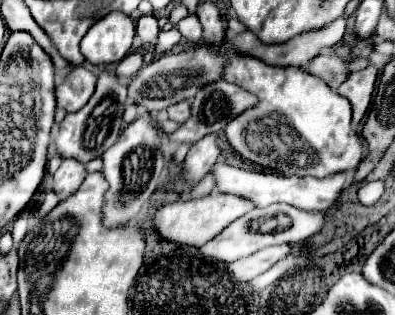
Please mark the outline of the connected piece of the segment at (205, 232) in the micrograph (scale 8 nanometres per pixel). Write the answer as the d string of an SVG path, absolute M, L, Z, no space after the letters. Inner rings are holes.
M213 190L209 196L201 200L173 202L173 204L161 206L153 214L151 224L153 224L153 230L159 234L159 238L165 242L201 248L205 242L217 236L217 232L221 232L231 220L241 218L249 210L253 210L253 204L249 204L249 200L241 200L239 196L221 196L217 190Z

